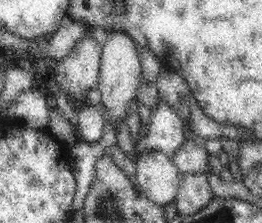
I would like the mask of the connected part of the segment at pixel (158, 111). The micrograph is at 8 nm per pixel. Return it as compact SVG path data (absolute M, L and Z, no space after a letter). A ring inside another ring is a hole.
M160 96L157 108L152 110L149 132L140 138L137 148L144 151L160 151L174 159L175 152L185 142L185 121L179 117L177 106L169 104Z

